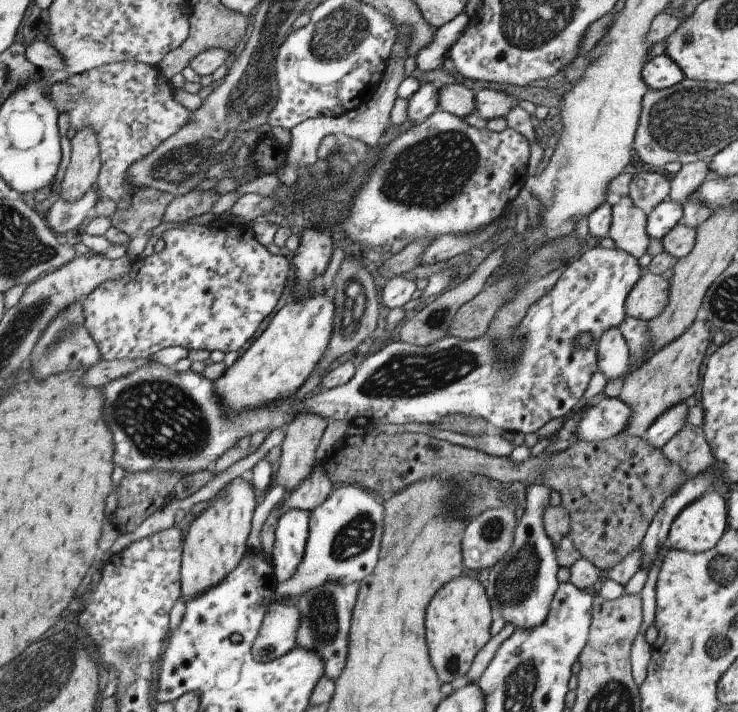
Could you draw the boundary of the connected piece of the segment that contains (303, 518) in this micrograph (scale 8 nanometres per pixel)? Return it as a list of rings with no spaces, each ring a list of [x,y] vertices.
[[[286,510],[277,521],[270,562],[277,581],[288,579],[302,559],[310,511]]]

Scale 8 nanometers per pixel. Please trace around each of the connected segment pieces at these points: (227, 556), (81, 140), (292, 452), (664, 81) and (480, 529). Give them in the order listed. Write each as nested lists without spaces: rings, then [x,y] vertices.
[[[248,475],[233,479],[213,498],[215,502],[195,517],[184,535],[179,567],[180,598],[184,603],[221,583],[220,580],[234,570],[247,552],[245,539],[249,534],[251,515],[256,506],[256,494]]]
[[[93,127],[79,129],[70,139],[70,160],[60,181],[59,196],[77,200],[96,182],[100,171],[99,147]]]
[[[301,409],[287,425],[279,446],[279,461],[275,465],[273,483],[295,490],[311,470],[314,454],[329,420]]]
[[[664,53],[645,62],[640,70],[640,75],[648,90],[652,91],[669,88],[684,79],[675,61]]]
[[[501,505],[489,507],[475,515],[463,530],[463,540],[461,540],[463,567],[473,573],[482,572],[483,568],[490,569],[511,548],[515,527],[512,512]]]

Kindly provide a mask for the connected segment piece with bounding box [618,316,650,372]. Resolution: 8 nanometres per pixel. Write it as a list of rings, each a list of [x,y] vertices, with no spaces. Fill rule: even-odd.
[[[627,317],[618,324],[629,354],[629,372],[635,370],[645,358],[650,345],[648,344],[647,321]]]

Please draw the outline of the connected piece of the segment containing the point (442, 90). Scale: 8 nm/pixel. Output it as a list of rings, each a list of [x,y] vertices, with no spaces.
[[[460,84],[438,86],[438,108],[463,119],[475,111],[474,94]]]

